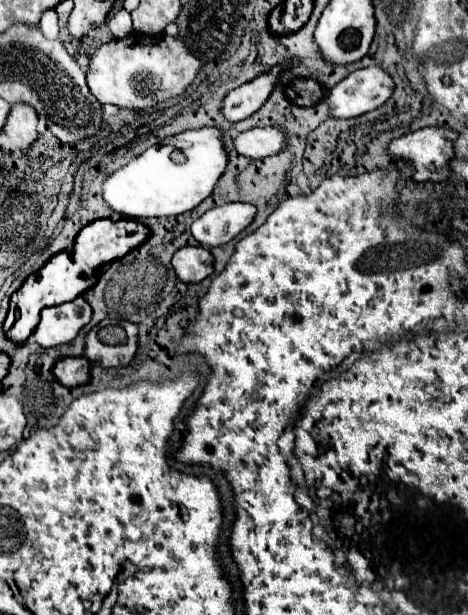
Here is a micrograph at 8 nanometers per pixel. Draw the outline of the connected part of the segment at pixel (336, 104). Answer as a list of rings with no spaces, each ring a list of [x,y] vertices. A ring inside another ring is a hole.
[[[379,66],[351,72],[327,94],[333,118],[357,118],[379,108],[393,94],[393,80]]]

